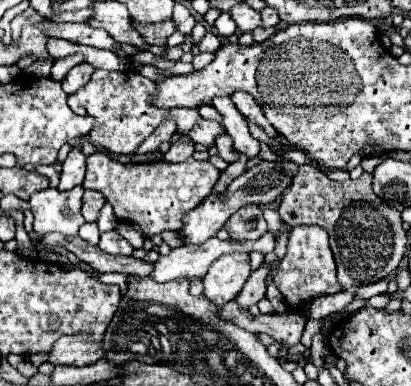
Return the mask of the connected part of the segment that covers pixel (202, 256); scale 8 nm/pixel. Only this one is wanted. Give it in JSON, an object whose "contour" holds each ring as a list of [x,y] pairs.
{"contour":[[[266,231],[260,239],[256,241],[234,241],[234,239],[226,239],[226,241],[220,241],[218,237],[212,237],[208,239],[206,243],[202,245],[180,245],[180,247],[174,247],[170,249],[168,255],[162,255],[158,261],[156,261],[156,267],[154,271],[150,273],[156,281],[160,283],[166,283],[166,281],[172,281],[172,279],[190,279],[190,277],[204,277],[208,267],[222,255],[230,253],[230,251],[244,251],[244,253],[252,253],[252,251],[260,251],[260,253],[268,253],[274,249],[274,233],[272,231]]]}

